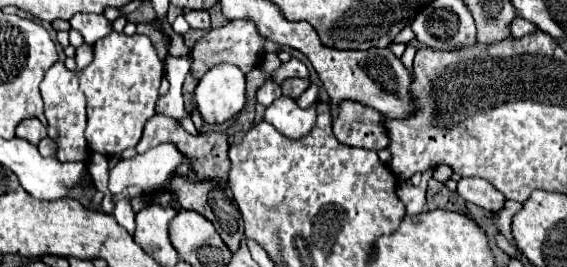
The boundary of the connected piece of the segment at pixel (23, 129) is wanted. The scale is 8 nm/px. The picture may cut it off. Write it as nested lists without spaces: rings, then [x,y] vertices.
[[[27,118],[17,126],[17,136],[29,140],[31,144],[39,144],[39,140],[47,136],[47,128],[37,118]]]

